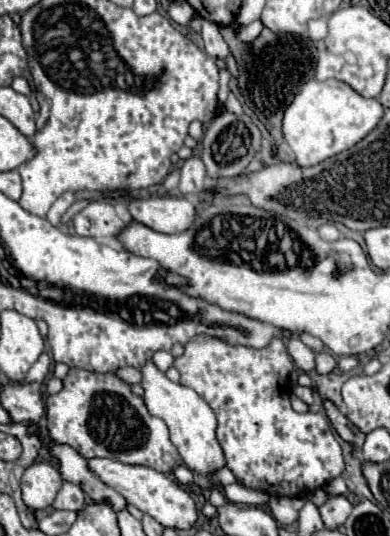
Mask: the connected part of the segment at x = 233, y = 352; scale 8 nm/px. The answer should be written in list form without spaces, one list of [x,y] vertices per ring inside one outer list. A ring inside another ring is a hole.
[[[194,336],[186,346],[184,354],[174,360],[174,368],[180,372],[180,384],[196,390],[218,418],[218,442],[222,444],[226,466],[232,470],[236,480],[246,488],[266,490],[280,496],[308,496],[310,492],[322,488],[330,480],[344,472],[342,448],[336,442],[328,418],[324,414],[298,414],[290,406],[290,390],[286,372],[292,372],[294,362],[280,338],[274,338],[264,348],[232,346],[222,338],[214,336]]]

